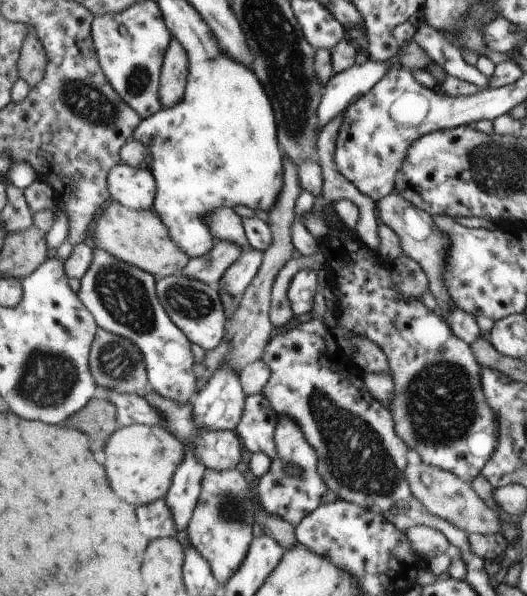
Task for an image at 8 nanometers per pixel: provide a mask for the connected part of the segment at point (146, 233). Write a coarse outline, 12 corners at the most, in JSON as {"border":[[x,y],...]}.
{"border":[[112,200],[88,242],[157,279],[187,252],[152,209]]}

